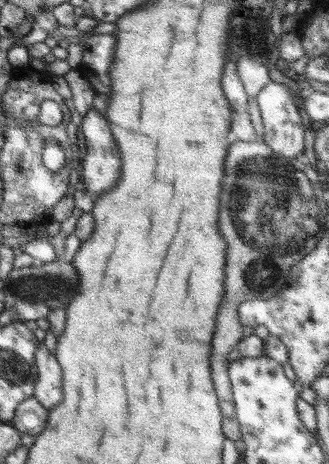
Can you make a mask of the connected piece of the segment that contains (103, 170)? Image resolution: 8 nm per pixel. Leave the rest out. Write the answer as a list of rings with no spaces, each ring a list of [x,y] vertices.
[[[94,108],[89,109],[86,111],[84,117],[77,118],[77,120],[78,125],[81,125],[87,151],[80,164],[81,170],[83,171],[82,182],[87,188],[87,193],[93,198],[97,198],[99,194],[103,194],[103,192],[114,187],[118,179],[120,179],[120,154],[111,136],[108,122],[101,113],[98,113]]]

